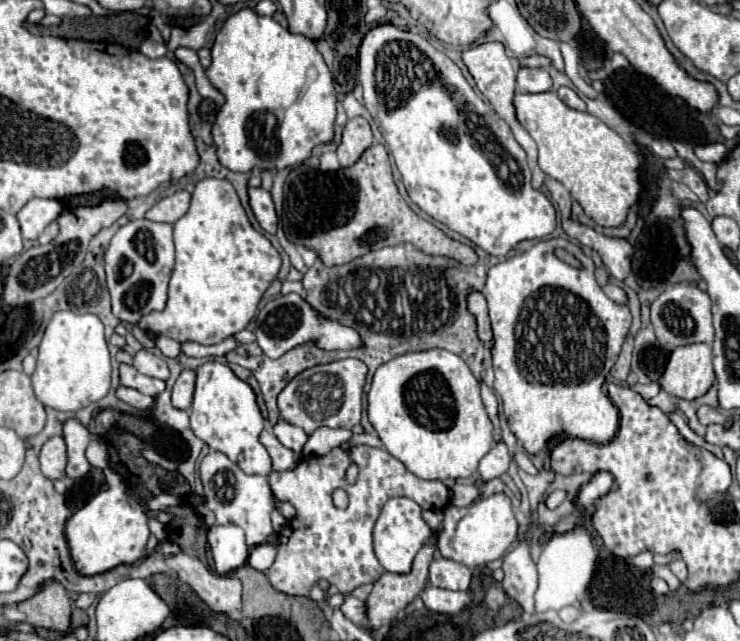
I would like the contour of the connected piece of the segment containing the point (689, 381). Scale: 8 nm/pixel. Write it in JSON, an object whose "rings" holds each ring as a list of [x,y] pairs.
{"rings":[[[690,343],[676,347],[670,355],[660,387],[680,399],[696,399],[716,381],[712,365],[712,347],[706,343]]]}

